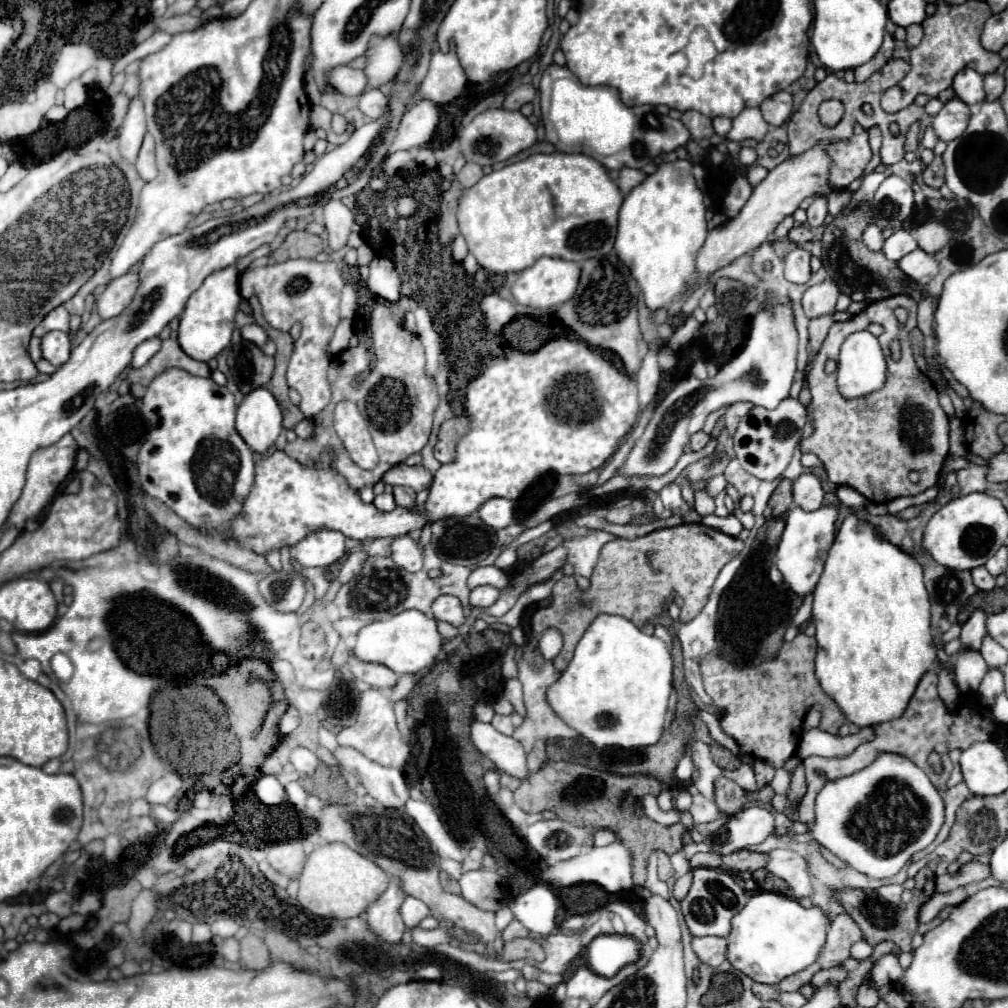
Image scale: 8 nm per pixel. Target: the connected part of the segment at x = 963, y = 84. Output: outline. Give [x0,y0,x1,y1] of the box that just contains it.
[952,69,984,105]

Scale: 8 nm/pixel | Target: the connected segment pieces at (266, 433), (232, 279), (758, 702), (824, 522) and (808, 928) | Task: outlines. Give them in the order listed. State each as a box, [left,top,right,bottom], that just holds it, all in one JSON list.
[[236,387,282,451],[178,267,240,361],[700,633,846,795],[776,505,840,599],[726,891,830,985]]

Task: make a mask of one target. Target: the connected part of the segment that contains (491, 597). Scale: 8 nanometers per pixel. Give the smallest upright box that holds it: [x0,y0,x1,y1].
[470,585,500,609]

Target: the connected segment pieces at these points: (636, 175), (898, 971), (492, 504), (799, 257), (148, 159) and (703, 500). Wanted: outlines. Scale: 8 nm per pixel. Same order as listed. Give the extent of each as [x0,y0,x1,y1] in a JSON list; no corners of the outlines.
[[618,169,644,195],[866,955,904,989],[478,497,514,529],[786,247,812,283],[136,135,156,181],[694,491,714,517]]

